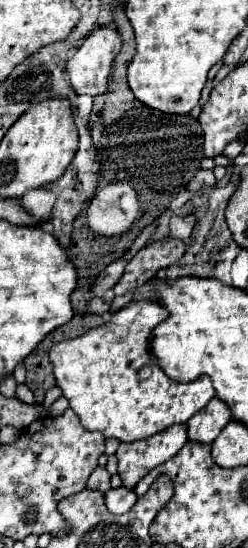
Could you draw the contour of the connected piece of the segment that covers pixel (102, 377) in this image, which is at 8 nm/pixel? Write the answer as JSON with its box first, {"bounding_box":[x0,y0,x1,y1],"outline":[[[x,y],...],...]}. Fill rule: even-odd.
{"bounding_box":[49,301,215,443],"outline":[[[133,301],[125,309],[111,315],[111,319],[87,331],[85,335],[69,341],[55,343],[49,351],[49,359],[53,363],[53,373],[57,377],[57,385],[69,401],[69,407],[79,415],[81,425],[89,431],[101,431],[107,439],[115,437],[125,443],[133,443],[139,439],[147,439],[175,423],[187,423],[197,411],[201,411],[213,397],[215,389],[209,377],[199,377],[189,385],[171,381],[155,357],[151,355],[151,331],[169,317],[169,311],[159,301]]]}

